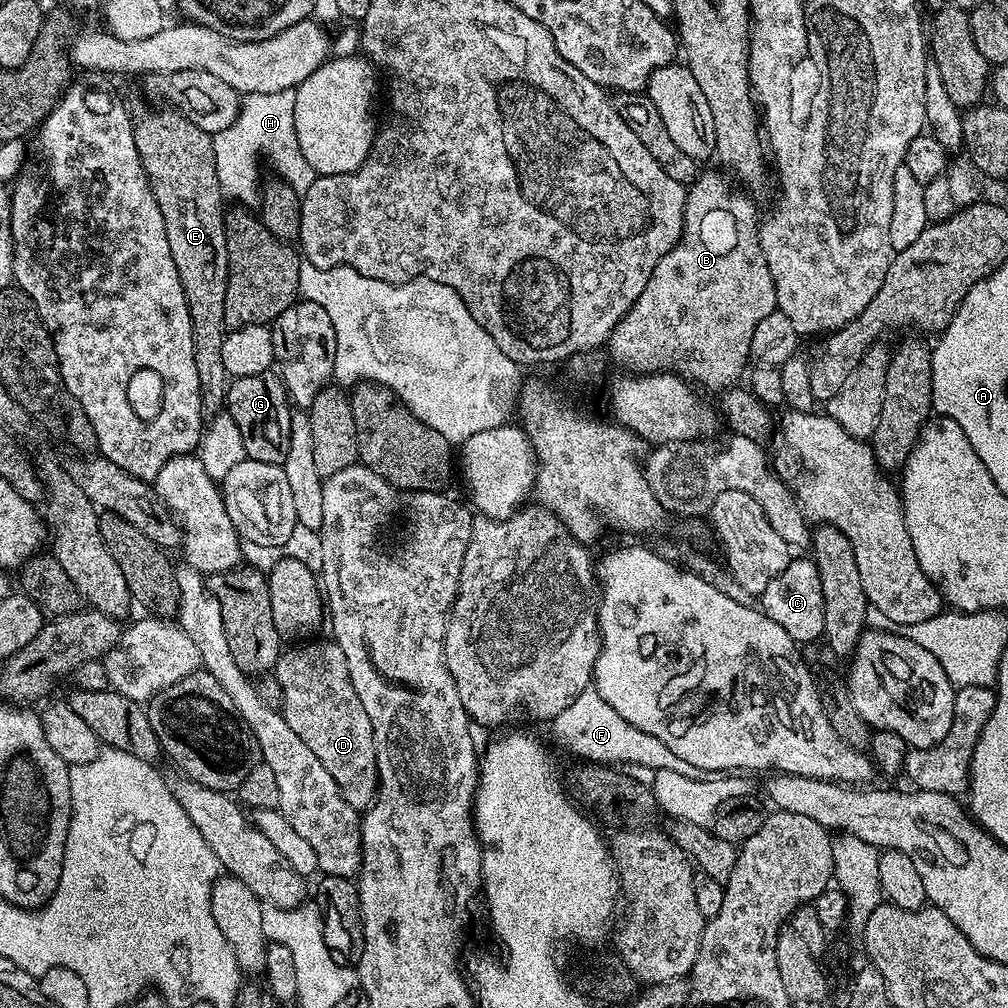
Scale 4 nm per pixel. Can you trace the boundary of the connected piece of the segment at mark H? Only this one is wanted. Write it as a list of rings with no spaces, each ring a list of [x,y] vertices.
[[[295,89],[280,90],[273,94],[252,94],[241,99],[239,114],[230,126],[213,135],[214,160],[217,166],[218,182],[221,183],[223,195],[230,201],[240,206],[252,206],[261,199],[262,183],[260,184],[260,156],[266,154],[266,160],[272,164],[279,179],[295,190],[303,194],[310,190],[310,186],[316,180],[316,172],[306,161],[298,145],[297,131],[294,127],[294,105],[297,98]]]

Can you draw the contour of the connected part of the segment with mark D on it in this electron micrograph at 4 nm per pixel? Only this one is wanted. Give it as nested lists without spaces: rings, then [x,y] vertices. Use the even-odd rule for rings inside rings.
[[[325,638],[321,644],[301,643],[289,650],[281,651],[274,668],[284,668],[288,664],[288,676],[276,676],[280,684],[288,684],[288,696],[296,696],[296,704],[292,704],[292,716],[284,716],[286,722],[296,720],[296,712],[300,712],[300,704],[304,704],[304,712],[300,712],[300,720],[304,720],[304,728],[300,724],[291,724],[290,730],[294,734],[304,732],[302,742],[310,746],[314,758],[330,770],[330,778],[338,782],[342,798],[350,802],[358,810],[367,810],[378,795],[378,781],[376,779],[376,751],[374,750],[374,730],[370,726],[370,714],[362,706],[354,686],[350,682],[350,670],[346,666],[346,654],[331,639]]]

